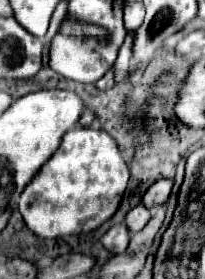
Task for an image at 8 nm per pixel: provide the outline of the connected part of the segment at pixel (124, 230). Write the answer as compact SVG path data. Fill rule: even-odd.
M117 224L105 232L105 236L101 238L101 244L113 254L123 254L129 246L129 238L131 238L129 228L125 224Z

